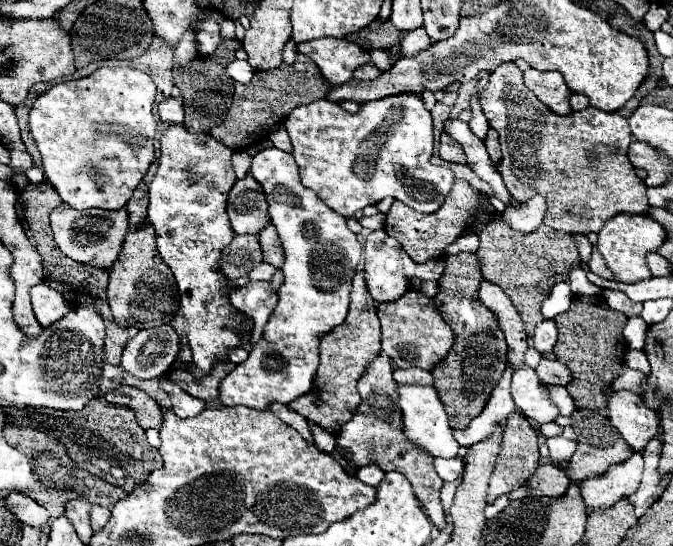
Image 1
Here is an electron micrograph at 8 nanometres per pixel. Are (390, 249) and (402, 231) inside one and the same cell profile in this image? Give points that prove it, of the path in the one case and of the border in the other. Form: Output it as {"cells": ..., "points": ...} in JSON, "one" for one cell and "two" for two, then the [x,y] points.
{"cells":"two","points":[[384,229],[390,236],[393,236],[400,242],[404,252],[418,264],[426,263],[430,259],[444,258]]}

